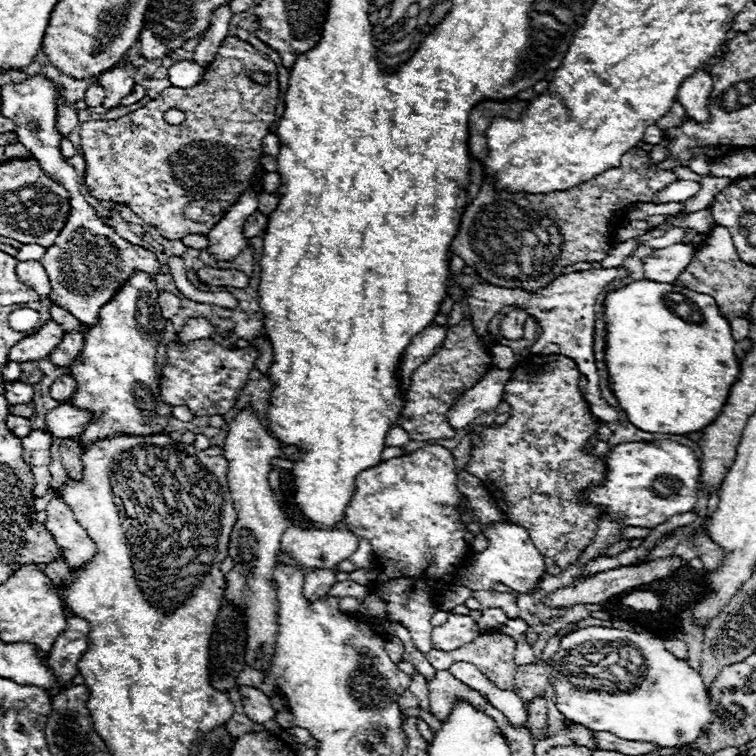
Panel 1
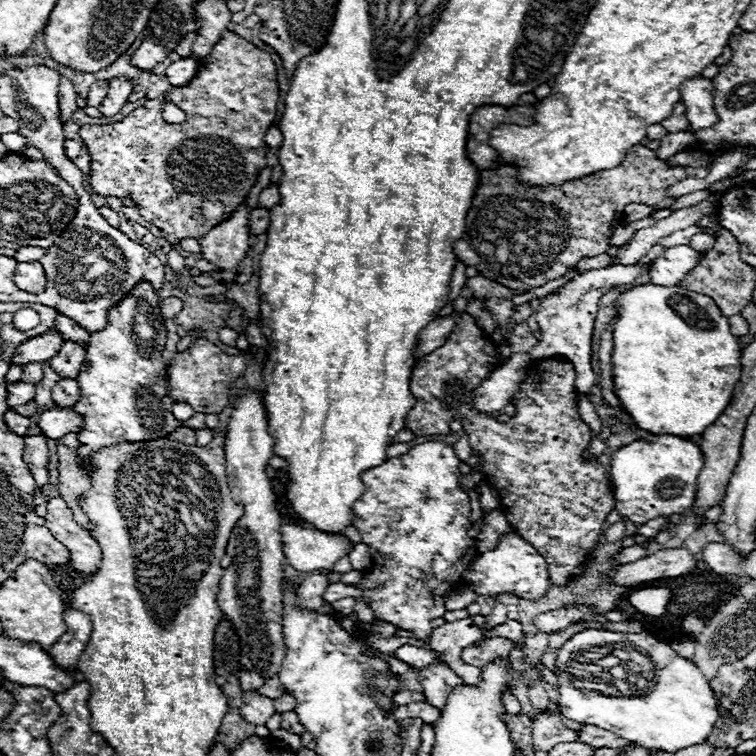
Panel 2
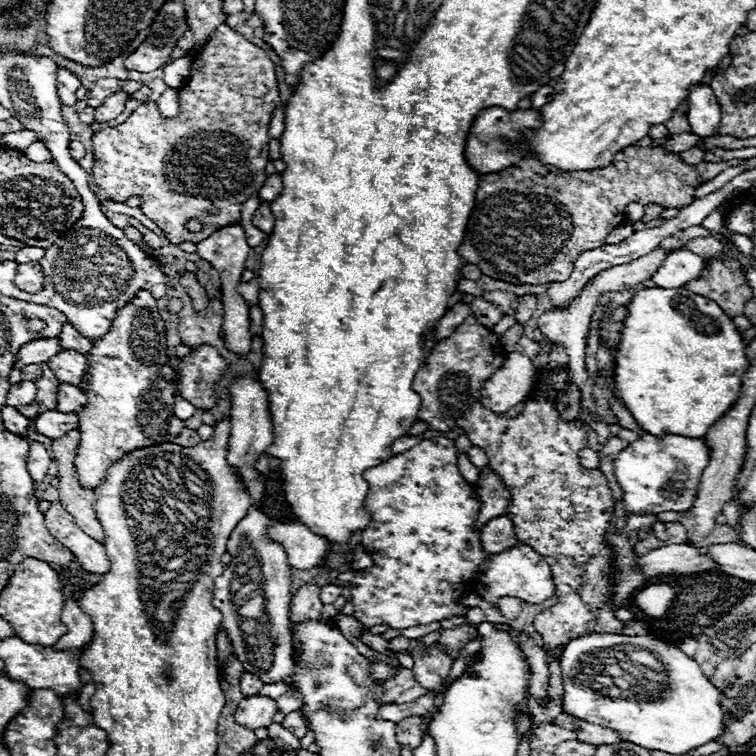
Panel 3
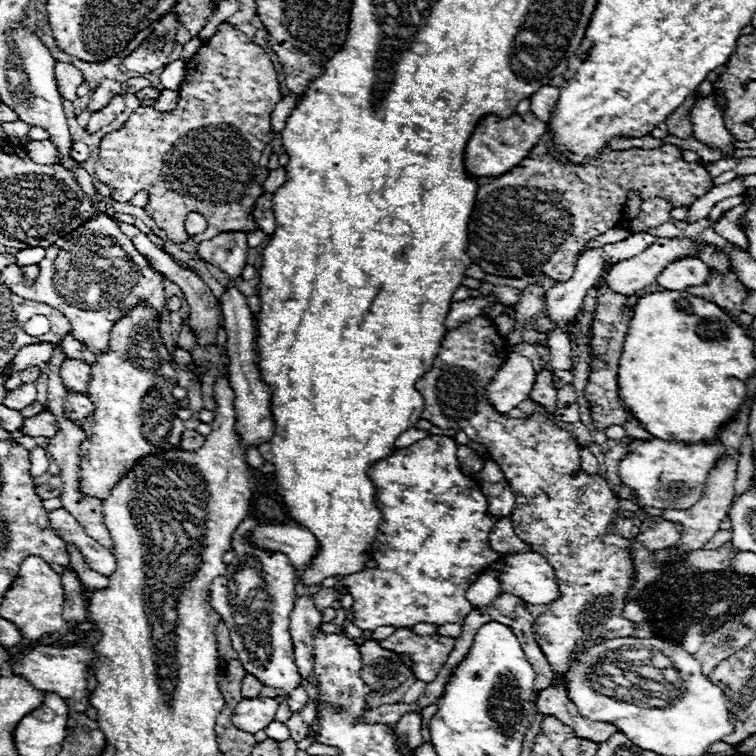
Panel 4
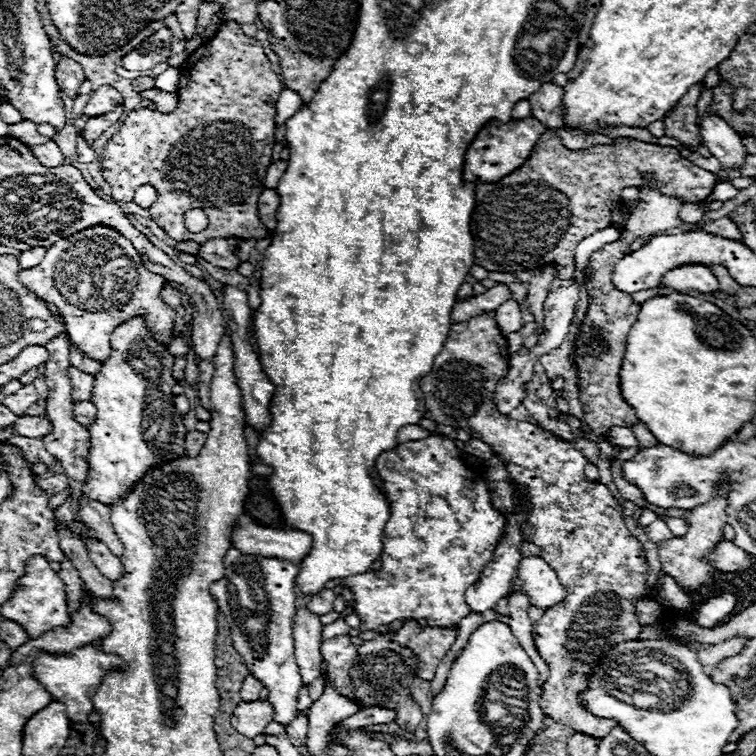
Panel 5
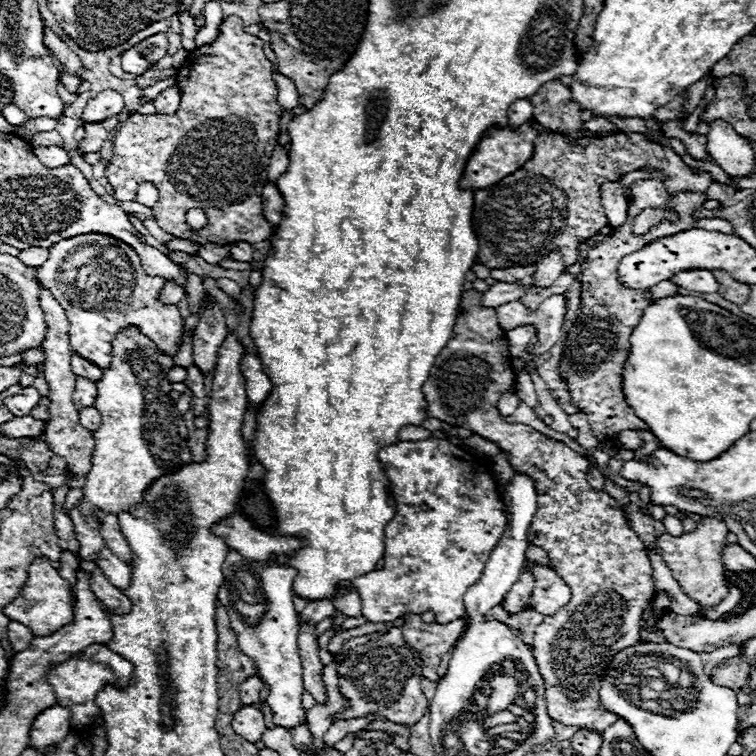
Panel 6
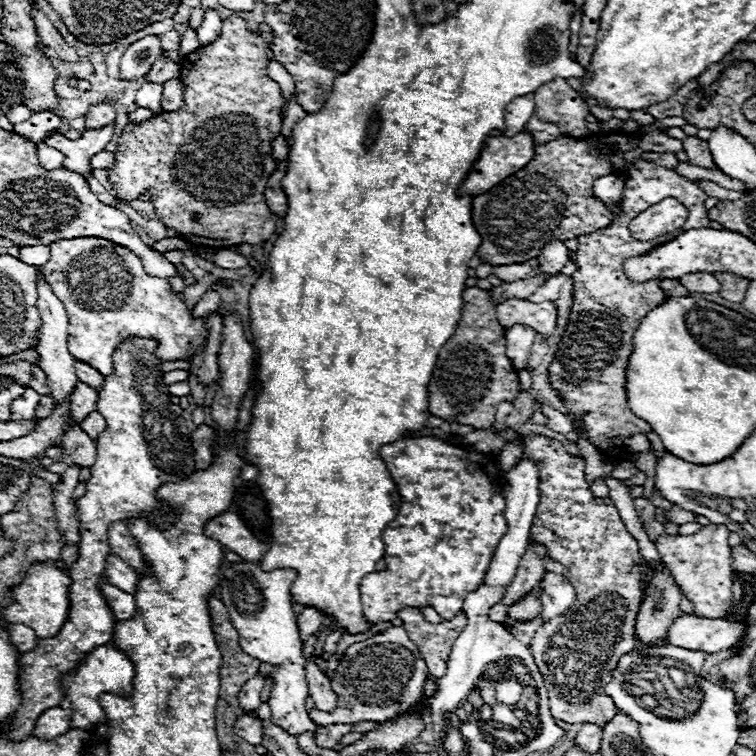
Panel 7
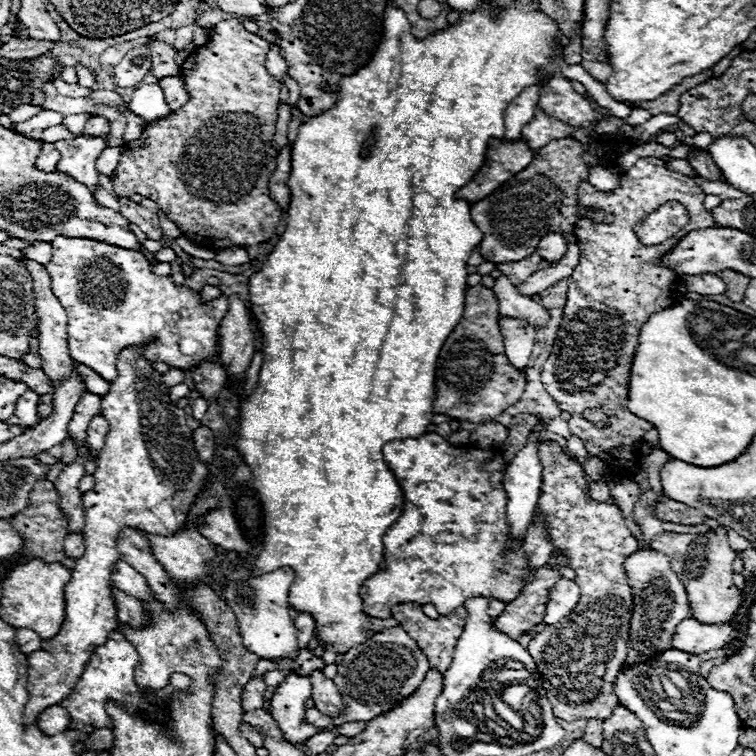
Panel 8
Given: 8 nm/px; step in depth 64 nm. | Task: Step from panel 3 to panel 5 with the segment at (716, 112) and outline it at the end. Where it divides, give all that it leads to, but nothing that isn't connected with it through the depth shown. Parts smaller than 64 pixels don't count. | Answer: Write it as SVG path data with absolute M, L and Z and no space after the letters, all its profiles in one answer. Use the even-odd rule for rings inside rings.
M708 112L704 116L702 128L702 142L708 148L708 152L720 160L720 164L728 170L740 170L746 162L748 150L742 144L742 136L736 134L726 120L714 116L712 112Z

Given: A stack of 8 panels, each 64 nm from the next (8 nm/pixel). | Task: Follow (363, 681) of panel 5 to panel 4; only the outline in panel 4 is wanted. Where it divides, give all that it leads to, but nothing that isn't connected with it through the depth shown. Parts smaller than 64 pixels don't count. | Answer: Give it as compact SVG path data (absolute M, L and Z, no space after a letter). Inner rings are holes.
M366 640L360 654L362 670L358 674L374 694L388 694L412 676L412 658L382 648L378 640ZM406 712L396 728L402 734L402 740L406 740L406 744L410 748L416 748L422 744L422 736L420 736L420 724L422 724L422 714L420 712Z

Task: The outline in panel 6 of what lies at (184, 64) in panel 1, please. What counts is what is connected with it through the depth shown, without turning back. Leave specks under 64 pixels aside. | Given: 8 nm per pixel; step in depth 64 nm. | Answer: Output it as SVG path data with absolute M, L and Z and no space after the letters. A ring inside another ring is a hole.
M160 80L160 82L156 82L156 84L152 84L152 86L148 86L148 88L144 90L144 98L152 102L164 88L168 88L168 86L172 86L172 84L174 84L174 80Z

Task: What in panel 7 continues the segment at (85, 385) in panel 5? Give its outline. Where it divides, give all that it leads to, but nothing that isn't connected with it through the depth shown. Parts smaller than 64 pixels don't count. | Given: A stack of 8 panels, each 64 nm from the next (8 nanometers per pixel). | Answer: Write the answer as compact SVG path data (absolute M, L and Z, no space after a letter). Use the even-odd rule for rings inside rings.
M78 382L76 384L76 390L72 394L72 418L74 422L80 426L84 422L84 418L96 410L96 402L98 402L98 392L92 390L90 386Z

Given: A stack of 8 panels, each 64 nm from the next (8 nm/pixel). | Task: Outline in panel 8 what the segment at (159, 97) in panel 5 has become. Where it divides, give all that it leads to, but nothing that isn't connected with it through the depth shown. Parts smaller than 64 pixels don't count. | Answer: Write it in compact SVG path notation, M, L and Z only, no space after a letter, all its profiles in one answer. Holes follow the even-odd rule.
M180 76L162 78L160 86L164 90L164 98L166 98L166 104L170 106L170 110L182 108L188 102L188 98L190 98L190 94L186 90L186 84L184 84L184 80Z

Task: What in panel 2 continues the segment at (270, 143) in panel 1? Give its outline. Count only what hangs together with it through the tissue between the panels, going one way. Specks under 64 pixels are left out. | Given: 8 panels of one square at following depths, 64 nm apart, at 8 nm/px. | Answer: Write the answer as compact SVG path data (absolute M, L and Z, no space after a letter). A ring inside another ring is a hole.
M274 122L274 124L268 128L268 132L266 132L266 144L280 148L280 144L282 144L282 132L280 132L280 128L278 128L278 122Z

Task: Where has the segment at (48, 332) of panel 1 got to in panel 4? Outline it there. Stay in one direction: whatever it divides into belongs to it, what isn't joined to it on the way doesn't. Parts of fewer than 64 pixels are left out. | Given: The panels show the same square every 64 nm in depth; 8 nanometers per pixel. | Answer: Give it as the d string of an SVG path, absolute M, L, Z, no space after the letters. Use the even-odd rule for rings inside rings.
M28 344L26 348L20 348L16 358L6 368L6 374L16 374L26 370L28 366L38 366L42 362L48 362L52 358L52 344Z

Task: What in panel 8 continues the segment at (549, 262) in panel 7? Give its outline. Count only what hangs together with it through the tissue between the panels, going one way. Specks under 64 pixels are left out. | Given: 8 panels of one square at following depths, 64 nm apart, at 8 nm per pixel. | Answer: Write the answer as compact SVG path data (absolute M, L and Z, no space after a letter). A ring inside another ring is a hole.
M548 232L548 234L544 234L540 238L536 250L546 262L554 264L566 254L566 238L562 234L558 234L558 232Z

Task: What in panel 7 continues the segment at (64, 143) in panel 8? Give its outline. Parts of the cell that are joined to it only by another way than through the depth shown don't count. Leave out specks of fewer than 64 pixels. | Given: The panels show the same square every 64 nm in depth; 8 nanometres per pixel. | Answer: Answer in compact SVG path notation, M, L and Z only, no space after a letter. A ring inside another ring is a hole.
M110 124L102 130L84 130L82 138L78 138L78 140L68 140L64 136L52 136L52 138L46 138L44 142L48 146L60 150L66 156L62 162L64 168L68 168L88 180L88 176L92 174L90 158L106 148L106 144L112 138L112 132L114 132L114 126Z

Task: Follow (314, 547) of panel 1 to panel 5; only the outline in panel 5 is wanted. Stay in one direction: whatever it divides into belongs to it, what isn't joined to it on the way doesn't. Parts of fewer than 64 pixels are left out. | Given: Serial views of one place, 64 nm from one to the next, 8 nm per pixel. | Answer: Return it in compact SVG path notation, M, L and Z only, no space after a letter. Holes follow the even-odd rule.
M236 522L230 532L230 544L242 554L284 558L298 564L308 554L312 538L298 530L272 530L250 522Z

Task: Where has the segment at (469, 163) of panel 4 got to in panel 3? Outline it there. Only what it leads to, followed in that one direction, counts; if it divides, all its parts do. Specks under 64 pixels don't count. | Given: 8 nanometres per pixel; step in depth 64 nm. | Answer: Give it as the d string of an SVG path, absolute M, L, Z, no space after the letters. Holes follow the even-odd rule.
M504 108L482 110L482 114L476 116L476 120L474 120L472 128L470 128L470 136L468 136L468 142L466 142L464 158L470 164L470 168L476 170L478 174L494 174L494 172L500 172L504 168L510 168L522 156L526 156L526 150L510 148L510 146L506 146L506 140L516 142L520 138L520 130L524 130L524 128L538 130L540 126L542 126L542 118L532 108L528 108L528 110L514 110L514 112L506 112Z

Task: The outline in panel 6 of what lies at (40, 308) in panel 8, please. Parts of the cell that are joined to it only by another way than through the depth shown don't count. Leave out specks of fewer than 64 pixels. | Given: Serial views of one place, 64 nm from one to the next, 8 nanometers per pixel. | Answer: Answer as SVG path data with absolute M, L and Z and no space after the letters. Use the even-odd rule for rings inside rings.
M40 288L40 306L42 306L42 312L44 312L44 320L48 324L44 344L40 346L40 350L46 354L46 358L44 358L40 368L46 376L48 386L50 386L50 394L48 394L48 398L50 398L50 406L48 406L50 420L48 420L48 430L46 430L44 442L48 444L50 450L54 450L56 454L60 454L66 460L70 472L74 472L76 476L88 474L88 470L92 466L94 438L86 428L80 426L78 412L72 404L72 392L74 392L76 378L74 378L74 372L72 372L72 366L70 366L72 350L70 350L70 344L68 344L68 318L66 318L64 308L58 304L58 300L46 288Z

